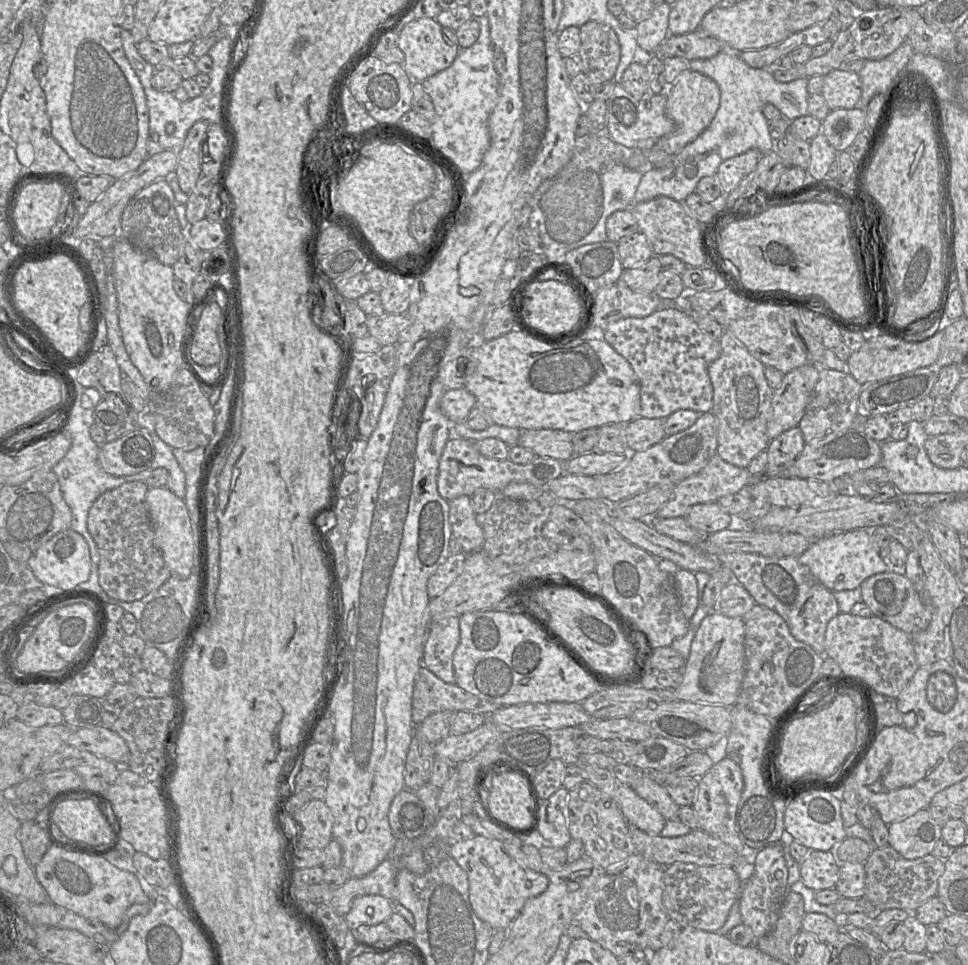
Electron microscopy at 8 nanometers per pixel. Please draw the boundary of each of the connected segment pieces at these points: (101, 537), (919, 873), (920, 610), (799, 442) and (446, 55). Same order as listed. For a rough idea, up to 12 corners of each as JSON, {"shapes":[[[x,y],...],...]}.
{"shapes":[[[144,481],[103,493],[87,528],[99,584],[124,602],[172,576]],[[874,848],[865,896],[878,909],[913,913],[937,896],[944,861]],[[901,570],[859,587],[872,615],[909,636],[931,613]],[[800,427],[768,444],[768,466],[787,467],[806,442]],[[414,19],[399,34],[405,71],[424,82],[461,50],[455,31]]]}

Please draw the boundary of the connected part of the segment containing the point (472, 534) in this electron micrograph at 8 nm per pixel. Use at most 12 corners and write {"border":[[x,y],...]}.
{"border":[[470,496],[449,500],[452,536],[463,553],[482,549]]}

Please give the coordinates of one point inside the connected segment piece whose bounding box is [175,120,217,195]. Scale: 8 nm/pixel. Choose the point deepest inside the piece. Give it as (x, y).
(188, 169)

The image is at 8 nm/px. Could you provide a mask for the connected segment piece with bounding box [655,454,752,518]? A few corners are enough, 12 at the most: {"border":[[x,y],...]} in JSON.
{"border":[[715,454],[675,486],[655,515],[683,518],[693,506],[745,490],[752,475]]}

